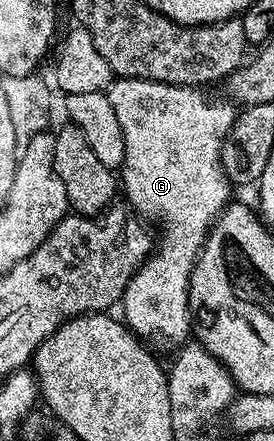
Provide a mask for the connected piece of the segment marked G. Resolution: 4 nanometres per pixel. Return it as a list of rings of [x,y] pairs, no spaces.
[[[140,77],[113,80],[106,92],[126,139],[126,155],[122,166],[123,192],[124,189],[128,192],[125,193],[126,199],[141,218],[160,224],[154,252],[132,274],[131,283],[124,293],[122,317],[128,328],[141,339],[161,337],[164,341],[184,343],[194,329],[192,304],[188,298],[192,272],[200,257],[200,250],[204,248],[208,230],[230,201],[230,182],[228,174],[224,172],[222,154],[228,133],[236,124],[238,109],[224,101],[211,101],[204,94],[207,92],[200,87],[167,85],[161,81],[143,81]]]

